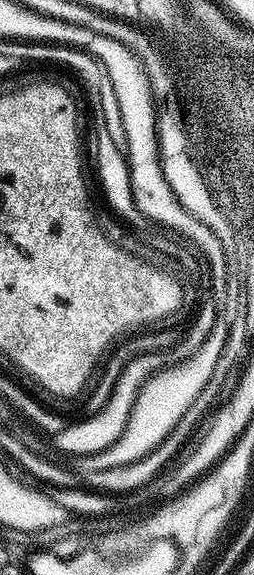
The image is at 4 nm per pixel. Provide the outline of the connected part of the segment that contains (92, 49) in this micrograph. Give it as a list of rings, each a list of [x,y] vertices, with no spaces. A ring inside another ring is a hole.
[[[82,27],[76,28],[75,46],[86,51],[91,57],[98,59],[107,69],[111,77],[112,88],[115,89],[115,98],[119,105],[119,117],[122,119],[122,133],[126,137],[127,147],[124,154],[127,156],[131,193],[134,194],[134,203],[150,224],[161,222],[162,228],[168,229],[178,237],[190,239],[193,243],[216,242],[211,229],[186,209],[179,201],[179,197],[167,183],[167,177],[161,168],[161,147],[157,144],[157,105],[154,103],[153,90],[149,78],[141,62],[127,49],[127,45],[119,45],[111,37],[103,37],[99,33],[91,33]]]

